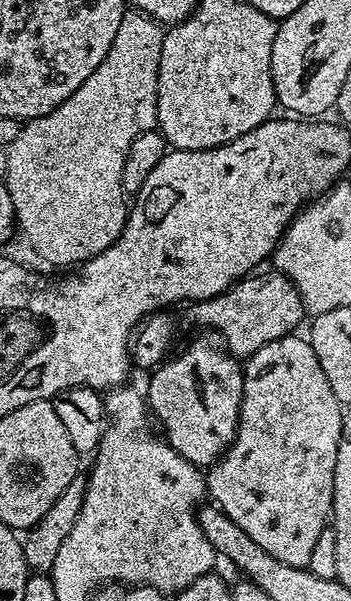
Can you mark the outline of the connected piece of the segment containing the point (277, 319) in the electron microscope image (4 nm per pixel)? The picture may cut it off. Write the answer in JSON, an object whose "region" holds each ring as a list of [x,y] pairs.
{"region":[[[268,269],[264,275],[259,274],[240,279],[223,294],[192,302],[186,308],[189,326],[212,327],[225,350],[240,361],[250,359],[257,349],[269,345],[269,341],[292,334],[295,326],[305,319],[301,293],[289,276],[274,269]]]}

